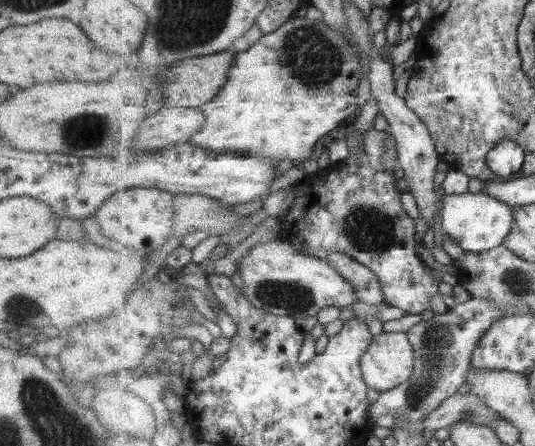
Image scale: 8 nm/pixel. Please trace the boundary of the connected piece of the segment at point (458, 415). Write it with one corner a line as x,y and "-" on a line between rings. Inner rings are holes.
458,393
448,398
438,410
429,415
425,420
425,429
449,430
461,422
492,428
492,423
501,418
508,422
478,393
464,395

